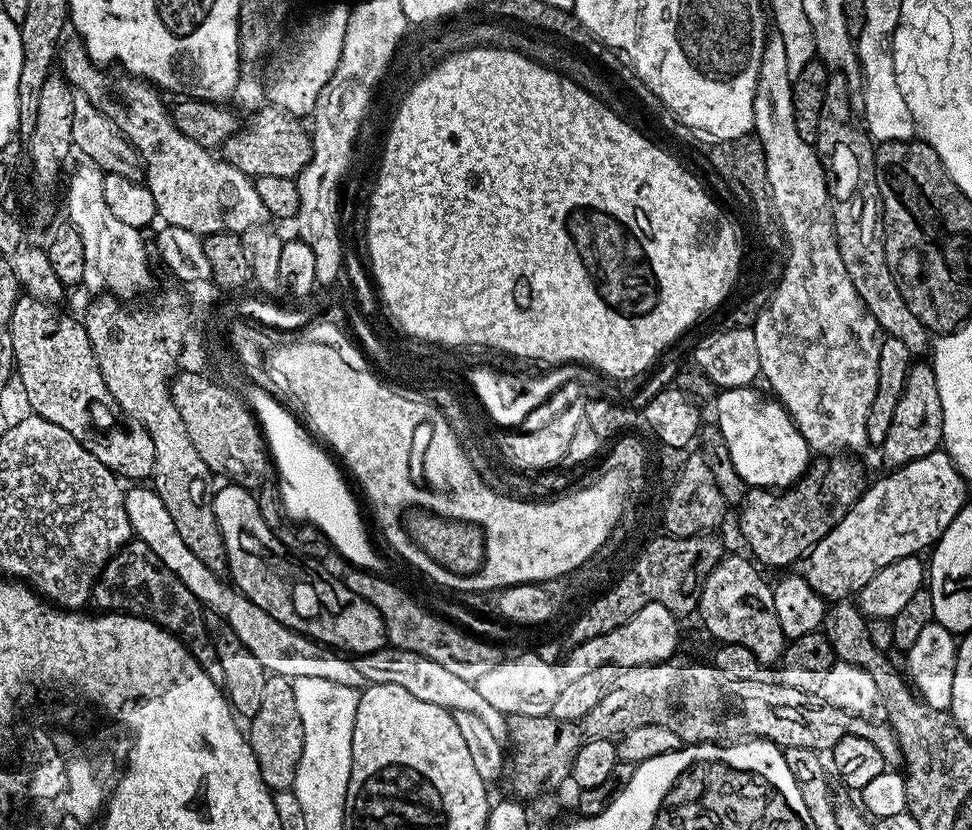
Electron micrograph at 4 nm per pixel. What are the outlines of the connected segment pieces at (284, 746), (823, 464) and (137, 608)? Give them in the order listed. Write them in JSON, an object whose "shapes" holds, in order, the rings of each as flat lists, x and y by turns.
{"shapes":[[[269,675,266,691,262,693,262,707,258,709,258,714,250,717,249,724,252,725,247,725,246,735,254,750,254,758,258,758,263,784,273,793,289,791,304,745,302,718,298,714,298,702,294,702,292,681,284,676]],[[816,458,791,488,780,491,748,488,745,491,744,503,738,508,740,532,753,552,751,555,761,565,784,568,796,559,807,557,814,545,830,534,832,527,851,510,862,495,862,488,860,476,848,460,851,459]],[[133,538,109,558,106,567,96,577,90,600,104,612,125,612,128,616,153,620,159,628,165,628,186,645,212,680,219,682,222,678,222,662,218,662,218,654,206,630,204,605,197,596,190,594,182,578,178,578,178,574,174,574,174,570,170,570,170,566,166,566,146,542]]]}

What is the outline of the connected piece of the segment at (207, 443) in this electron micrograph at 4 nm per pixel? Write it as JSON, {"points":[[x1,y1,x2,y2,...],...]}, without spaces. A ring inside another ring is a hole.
{"points":[[177,371,172,377,172,397,190,442,202,454,202,462,217,477,244,478,259,477,270,468,270,456,266,451,265,438,252,409,235,392,229,391,211,375,200,372]]}

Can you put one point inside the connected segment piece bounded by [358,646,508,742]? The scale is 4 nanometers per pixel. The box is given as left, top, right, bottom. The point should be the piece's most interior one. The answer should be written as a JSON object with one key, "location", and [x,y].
{"location":[418,675]}

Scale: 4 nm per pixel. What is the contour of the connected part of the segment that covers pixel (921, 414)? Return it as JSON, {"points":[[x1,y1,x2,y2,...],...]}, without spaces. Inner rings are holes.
{"points":[[913,363,906,374,906,386,902,398,898,398,898,407,894,410,894,422,890,434,886,434,882,451,888,466,909,464,918,458,926,458,941,447,942,434,942,398,938,398,938,378,934,378,931,363]]}

